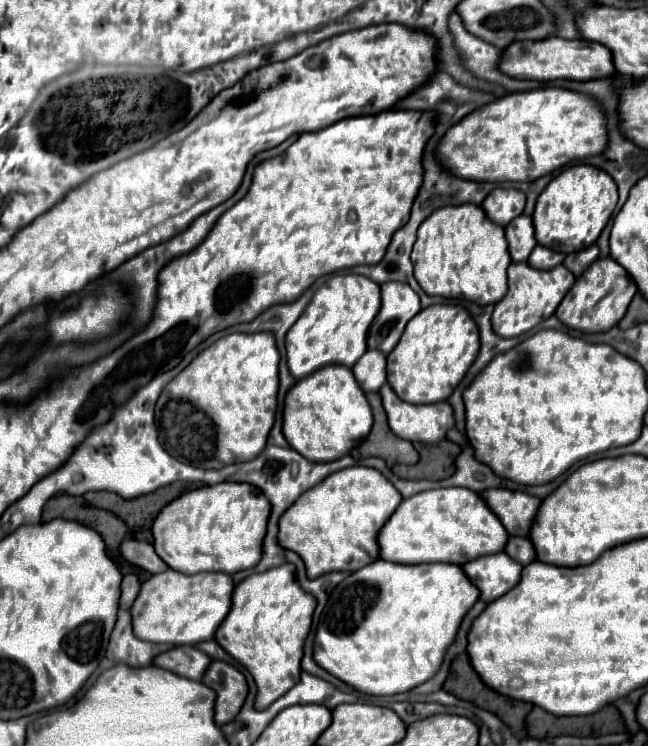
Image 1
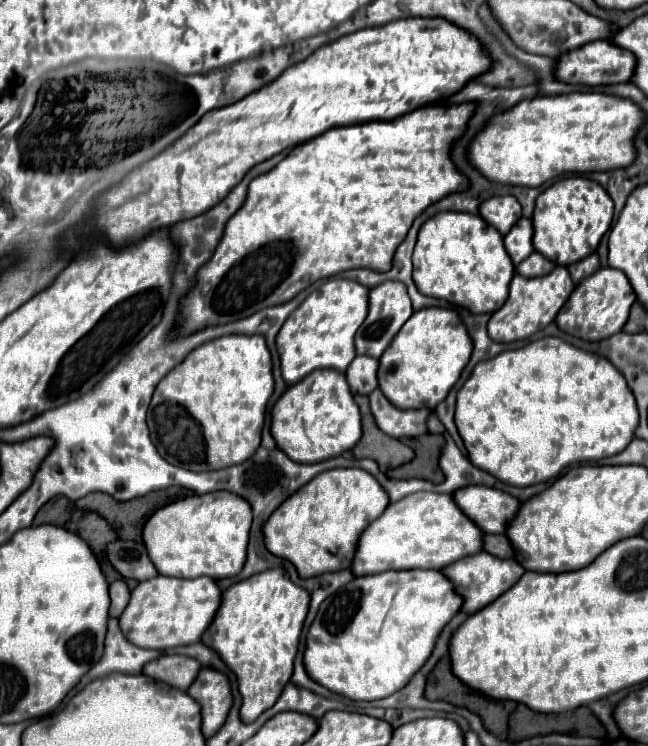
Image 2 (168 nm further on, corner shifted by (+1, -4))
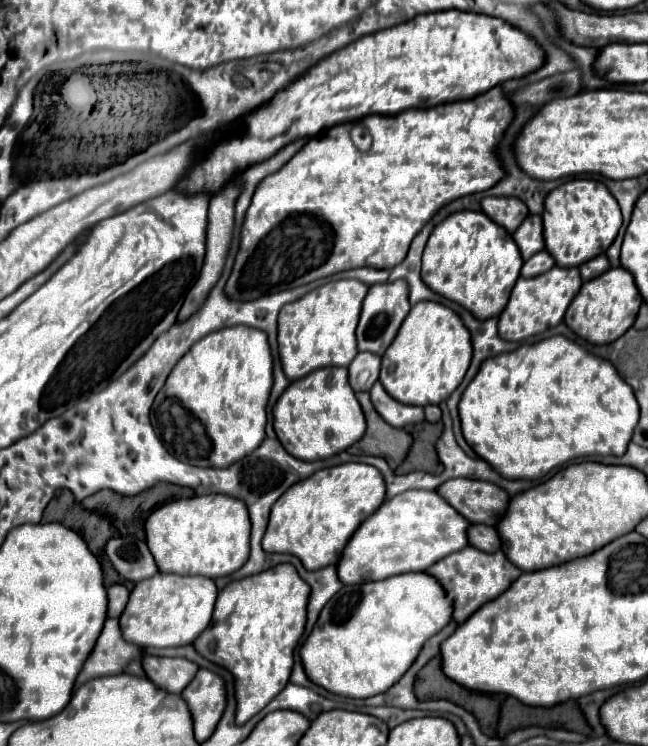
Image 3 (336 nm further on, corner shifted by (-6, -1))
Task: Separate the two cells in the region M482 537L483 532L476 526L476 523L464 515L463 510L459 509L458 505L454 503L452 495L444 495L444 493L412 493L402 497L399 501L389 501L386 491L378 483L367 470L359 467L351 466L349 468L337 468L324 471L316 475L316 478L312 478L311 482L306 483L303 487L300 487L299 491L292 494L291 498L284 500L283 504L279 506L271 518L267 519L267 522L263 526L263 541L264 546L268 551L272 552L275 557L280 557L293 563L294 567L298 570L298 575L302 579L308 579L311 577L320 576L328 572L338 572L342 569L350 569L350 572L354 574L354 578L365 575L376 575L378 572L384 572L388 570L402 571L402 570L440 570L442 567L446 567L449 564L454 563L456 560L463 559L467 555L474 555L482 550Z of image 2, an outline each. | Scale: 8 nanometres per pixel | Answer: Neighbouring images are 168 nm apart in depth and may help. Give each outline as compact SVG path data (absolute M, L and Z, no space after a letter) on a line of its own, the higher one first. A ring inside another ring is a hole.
M351 466L346 469L324 471L300 487L299 491L284 500L283 504L271 514L271 518L267 519L263 526L264 546L275 557L293 563L302 579L349 569L355 558L356 544L362 531L367 529L372 521L380 518L390 502L386 491L367 470Z
M412 493L390 502L380 518L362 531L350 566L354 578L388 570L440 570L482 550L483 532L464 515L452 495Z

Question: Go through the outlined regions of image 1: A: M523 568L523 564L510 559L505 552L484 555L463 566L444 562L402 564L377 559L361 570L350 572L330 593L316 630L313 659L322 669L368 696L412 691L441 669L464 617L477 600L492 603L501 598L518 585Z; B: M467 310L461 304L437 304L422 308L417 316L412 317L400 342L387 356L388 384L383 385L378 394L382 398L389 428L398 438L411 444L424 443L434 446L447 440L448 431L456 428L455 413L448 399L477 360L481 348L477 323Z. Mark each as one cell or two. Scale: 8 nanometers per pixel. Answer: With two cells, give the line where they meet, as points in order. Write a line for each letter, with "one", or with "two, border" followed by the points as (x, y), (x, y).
A: two, border (462, 566), (463, 573), (477, 588), (480, 598)
B: two, border (388, 383), (406, 402), (421, 404), (436, 402), (441, 399), (447, 400)

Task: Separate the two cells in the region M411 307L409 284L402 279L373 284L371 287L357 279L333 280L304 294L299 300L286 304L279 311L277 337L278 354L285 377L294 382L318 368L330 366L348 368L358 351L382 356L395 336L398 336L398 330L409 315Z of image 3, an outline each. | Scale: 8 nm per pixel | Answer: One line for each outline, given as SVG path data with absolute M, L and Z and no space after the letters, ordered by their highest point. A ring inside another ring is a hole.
M352 279L333 280L281 308L278 318L278 354L290 382L330 366L348 368L358 354L356 329L369 286Z
M395 280L373 284L367 291L363 300L361 315L356 329L358 351L371 352L382 356L390 347L398 330L402 327L403 320L409 315L412 304L409 300L409 284L406 280Z

